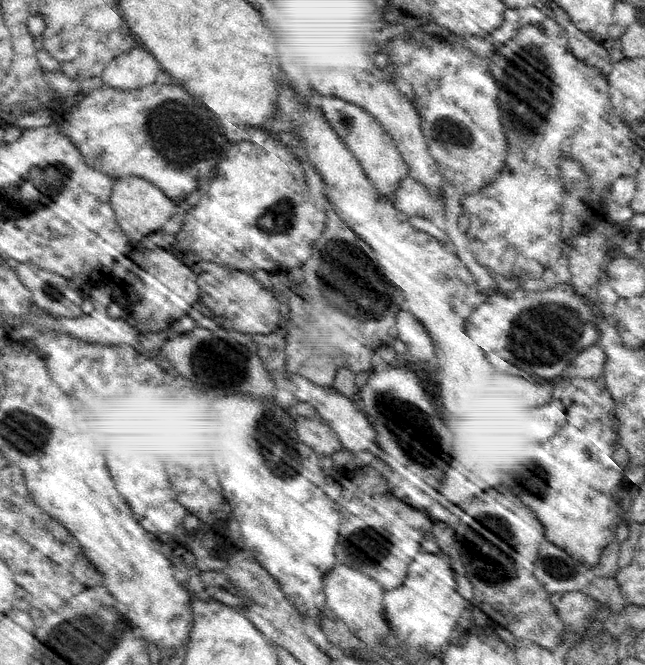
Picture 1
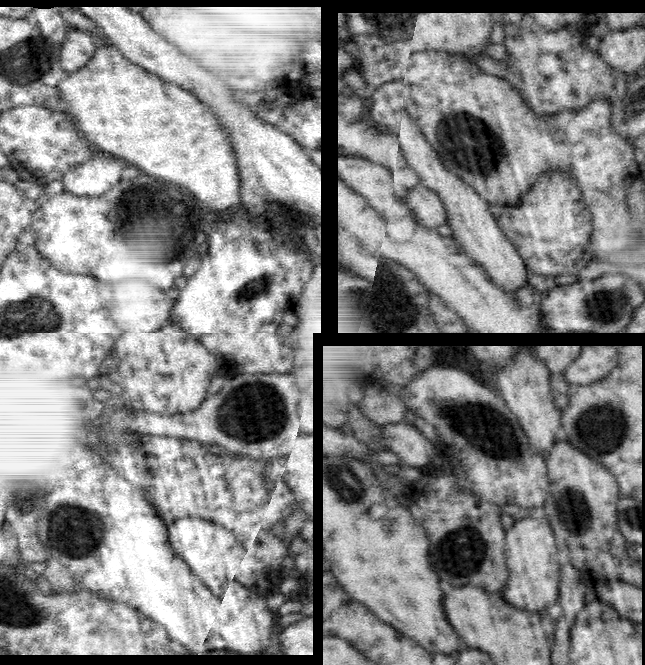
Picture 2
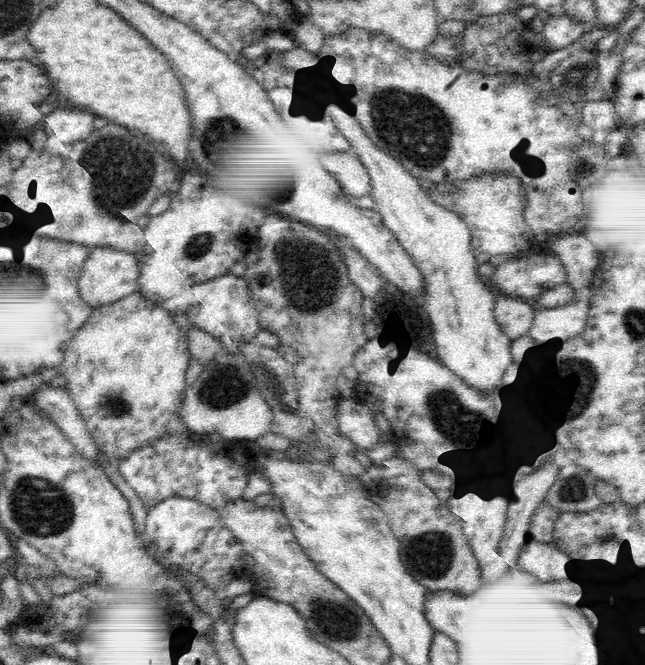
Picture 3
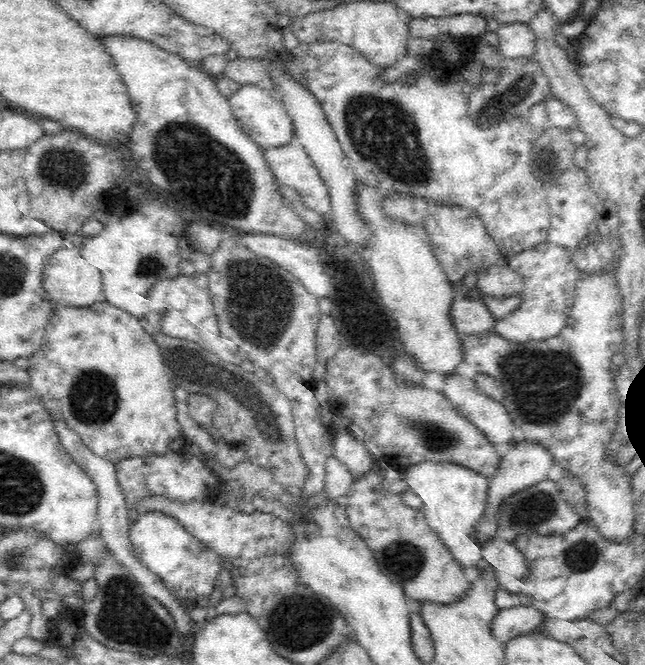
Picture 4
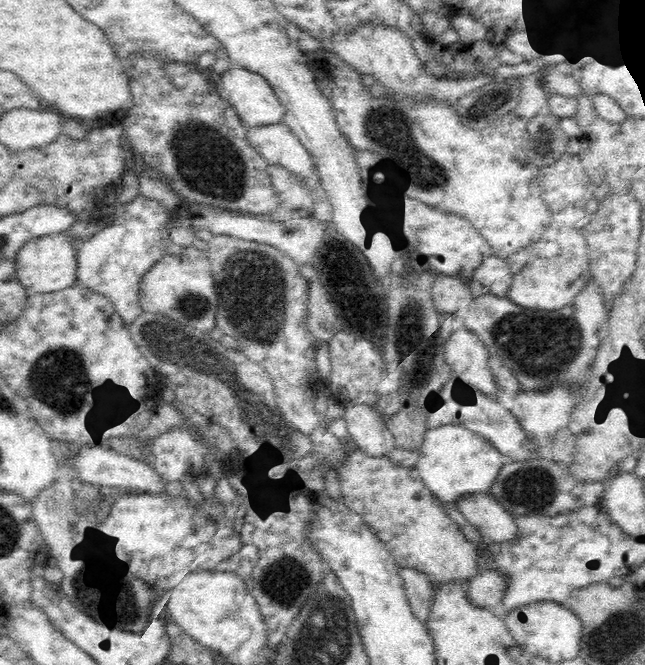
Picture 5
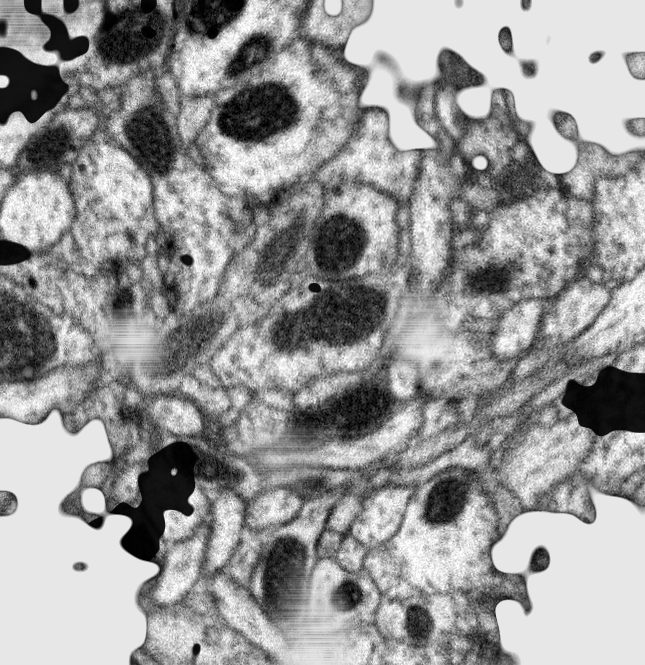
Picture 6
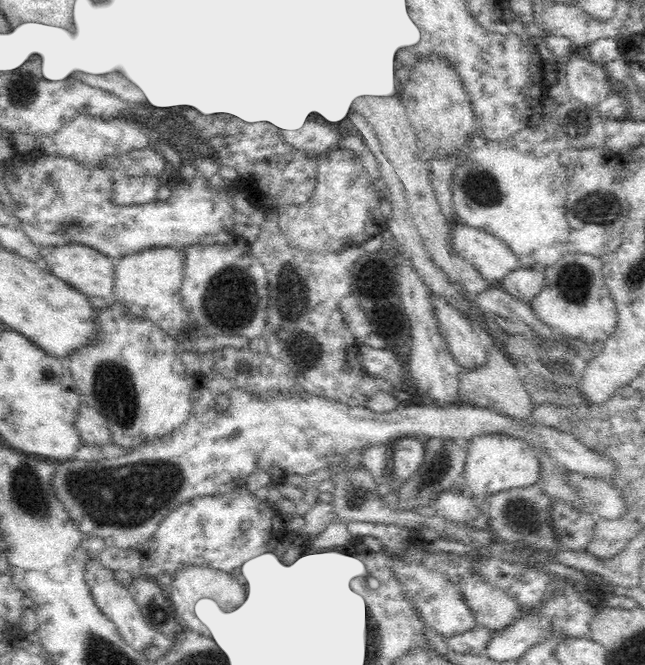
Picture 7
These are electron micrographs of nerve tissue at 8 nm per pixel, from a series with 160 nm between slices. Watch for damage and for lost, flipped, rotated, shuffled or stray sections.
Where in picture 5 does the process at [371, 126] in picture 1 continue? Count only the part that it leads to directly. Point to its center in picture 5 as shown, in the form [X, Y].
[256, 101]

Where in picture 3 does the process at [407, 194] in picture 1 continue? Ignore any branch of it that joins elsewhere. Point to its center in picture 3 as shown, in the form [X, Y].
[349, 172]

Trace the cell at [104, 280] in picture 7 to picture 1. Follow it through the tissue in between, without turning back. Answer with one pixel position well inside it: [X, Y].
[141, 209]

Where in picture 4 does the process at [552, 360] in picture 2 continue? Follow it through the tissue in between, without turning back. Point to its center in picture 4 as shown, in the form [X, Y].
[470, 316]

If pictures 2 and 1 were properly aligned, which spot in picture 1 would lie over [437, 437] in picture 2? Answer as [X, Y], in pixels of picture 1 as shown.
[379, 436]

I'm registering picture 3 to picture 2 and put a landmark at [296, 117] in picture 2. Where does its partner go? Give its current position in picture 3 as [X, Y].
[257, 66]

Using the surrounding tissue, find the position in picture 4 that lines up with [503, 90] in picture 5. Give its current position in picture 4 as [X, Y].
[504, 92]

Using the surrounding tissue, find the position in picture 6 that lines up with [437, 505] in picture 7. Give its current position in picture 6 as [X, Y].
[145, 446]

